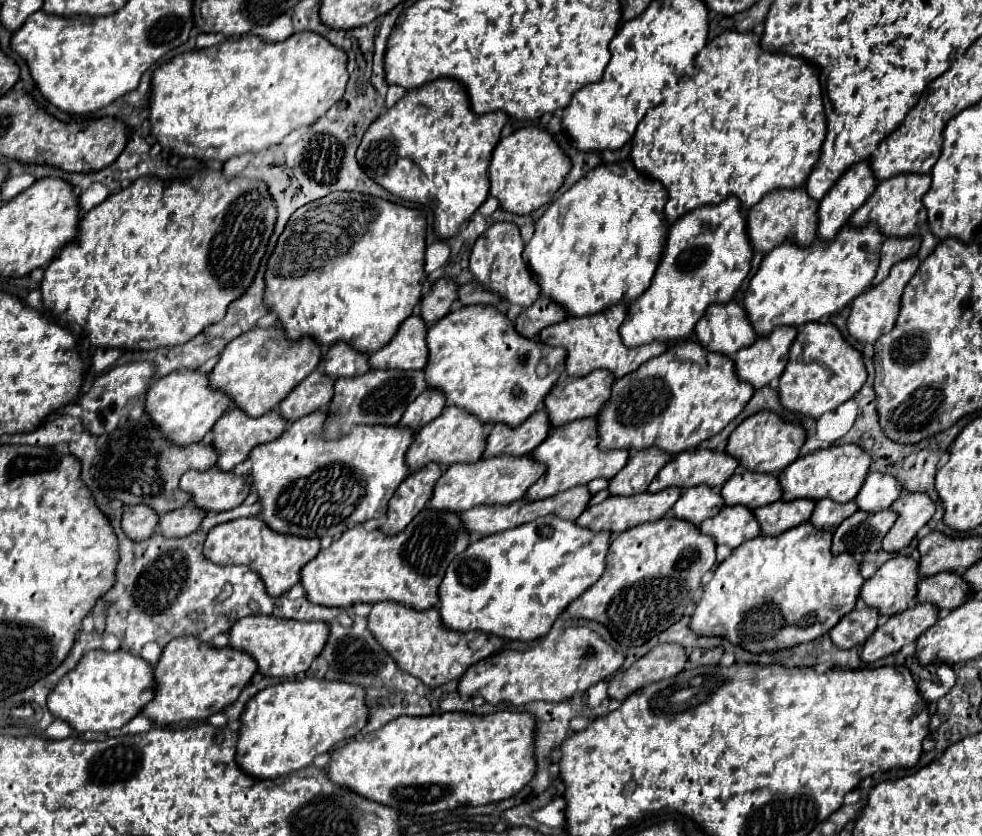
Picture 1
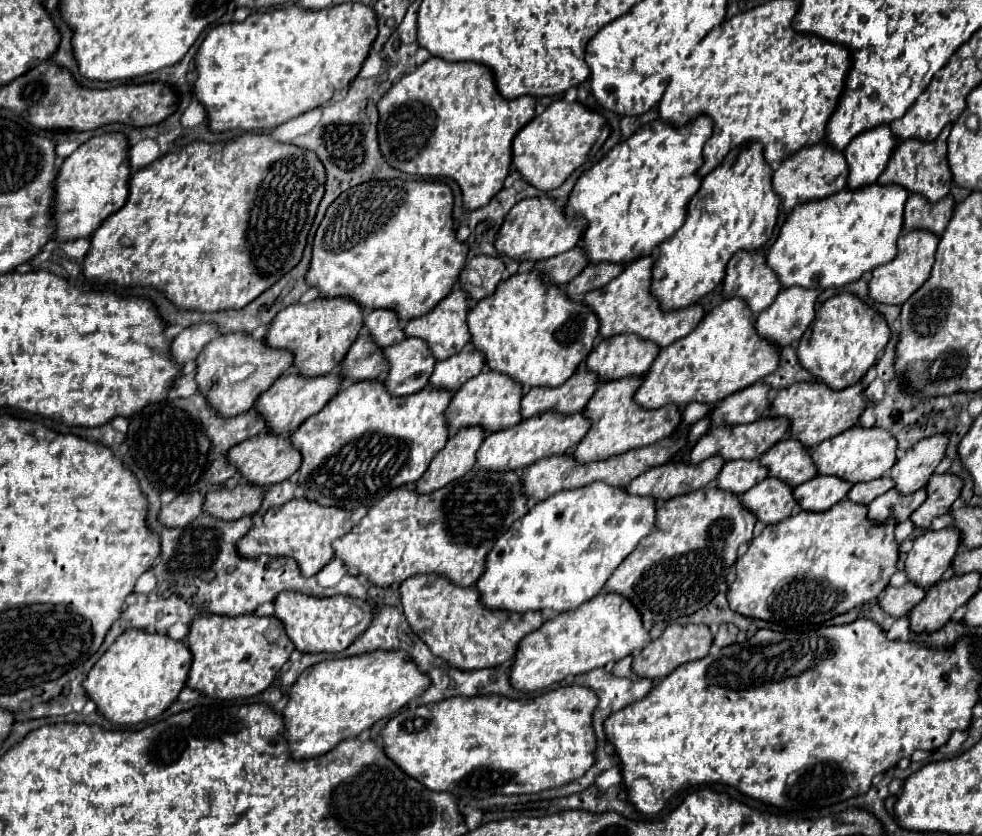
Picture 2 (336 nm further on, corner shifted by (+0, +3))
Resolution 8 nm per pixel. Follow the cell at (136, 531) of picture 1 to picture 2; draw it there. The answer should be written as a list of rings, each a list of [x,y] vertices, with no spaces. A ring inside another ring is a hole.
[[[179,494],[173,502],[161,506],[159,522],[167,528],[183,528],[201,514],[203,496],[197,494]]]

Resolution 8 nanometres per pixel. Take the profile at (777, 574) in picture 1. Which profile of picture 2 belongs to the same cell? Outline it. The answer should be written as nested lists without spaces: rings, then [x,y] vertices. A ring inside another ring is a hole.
[[[841,500],[825,512],[797,512],[779,524],[765,526],[763,532],[749,542],[747,552],[735,562],[737,576],[727,592],[729,608],[749,618],[779,622],[785,626],[807,626],[823,624],[863,606],[885,590],[889,578],[897,570],[899,552],[893,528],[893,520],[879,526],[871,524],[867,520],[867,506],[857,506],[849,500]]]

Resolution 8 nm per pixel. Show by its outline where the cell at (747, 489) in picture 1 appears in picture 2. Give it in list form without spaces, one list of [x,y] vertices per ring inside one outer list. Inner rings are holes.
[[[793,438],[779,440],[761,456],[759,462],[769,470],[769,476],[787,482],[791,488],[811,480],[817,474],[817,468],[811,464],[813,460],[809,458],[809,450]]]

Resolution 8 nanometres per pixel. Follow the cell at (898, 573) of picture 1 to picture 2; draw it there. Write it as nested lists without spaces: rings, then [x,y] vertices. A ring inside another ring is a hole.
[[[949,526],[943,530],[927,530],[913,540],[913,548],[905,560],[907,580],[915,586],[929,590],[943,578],[959,548],[959,530]]]

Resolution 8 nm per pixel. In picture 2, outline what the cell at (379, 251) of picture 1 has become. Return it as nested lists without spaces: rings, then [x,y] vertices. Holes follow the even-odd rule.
[[[371,180],[371,182],[363,182],[359,186],[353,186],[345,192],[341,192],[327,208],[315,238],[313,238],[313,256],[311,256],[311,264],[309,270],[305,274],[305,280],[317,288],[321,292],[323,298],[337,298],[337,296],[349,296],[353,302],[357,302],[363,308],[385,308],[385,310],[393,310],[397,312],[397,316],[401,320],[413,320],[413,318],[421,318],[423,314],[427,314],[433,306],[437,306],[439,300],[443,300],[449,292],[451,286],[457,282],[457,274],[461,272],[461,266],[465,264],[465,244],[455,240],[455,230],[453,230],[453,218],[451,218],[451,210],[453,210],[453,192],[447,184],[443,182],[417,182],[417,180]]]

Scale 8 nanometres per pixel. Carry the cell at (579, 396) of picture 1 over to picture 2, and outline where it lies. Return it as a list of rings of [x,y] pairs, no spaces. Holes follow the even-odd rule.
[[[621,334],[621,338],[597,342],[585,360],[585,368],[587,372],[597,374],[599,382],[641,376],[657,352],[659,350],[653,350],[653,346],[645,346],[645,342],[637,342],[637,338],[629,338],[629,334]]]

